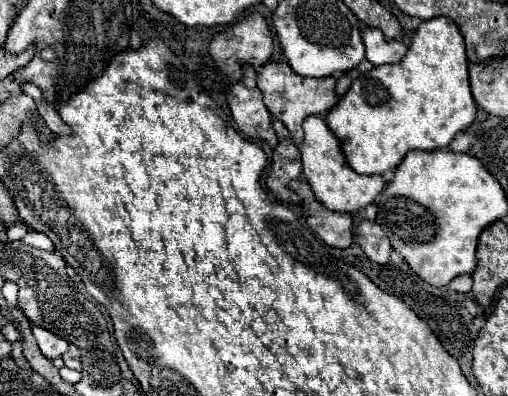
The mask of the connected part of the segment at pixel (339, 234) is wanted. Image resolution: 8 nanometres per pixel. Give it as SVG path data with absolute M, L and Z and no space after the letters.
M293 179L289 187L301 195L303 199L303 209L305 209L305 219L307 225L329 245L337 249L345 249L353 241L353 219L349 213L335 213L325 207L321 207L315 201L313 191L307 187L305 179Z

